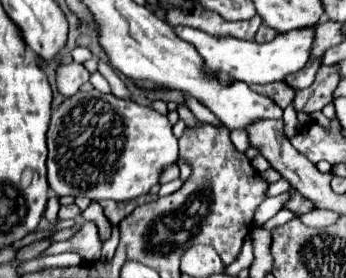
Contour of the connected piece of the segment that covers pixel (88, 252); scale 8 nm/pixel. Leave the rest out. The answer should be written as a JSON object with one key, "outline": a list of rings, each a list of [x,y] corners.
{"outline":[[[82,223],[82,229],[68,241],[60,241],[60,243],[52,243],[42,255],[56,255],[56,253],[64,253],[64,251],[76,251],[82,255],[84,261],[98,261],[100,259],[100,251],[102,251],[102,243],[98,239],[98,229],[94,223]]]}

